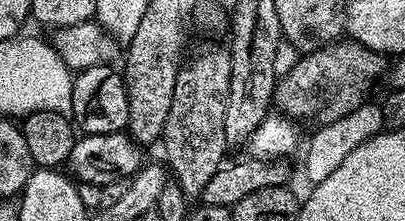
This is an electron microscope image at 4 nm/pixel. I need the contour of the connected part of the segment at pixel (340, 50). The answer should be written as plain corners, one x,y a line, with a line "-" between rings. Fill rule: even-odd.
351,38
327,44
316,52
301,55
299,59
285,76
283,73
277,79
274,104
283,115
297,122
313,120
316,126
334,122
365,103
368,87
386,72
386,60
381,53
365,44
357,44

